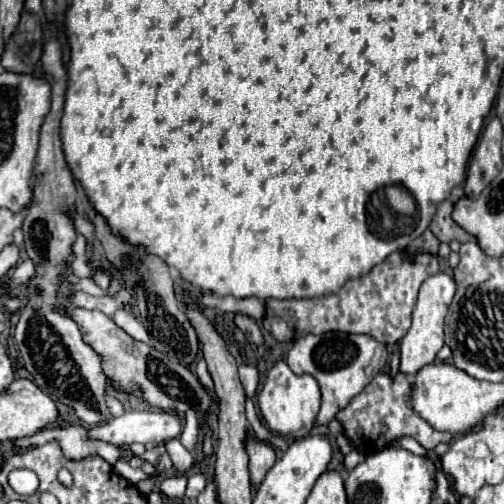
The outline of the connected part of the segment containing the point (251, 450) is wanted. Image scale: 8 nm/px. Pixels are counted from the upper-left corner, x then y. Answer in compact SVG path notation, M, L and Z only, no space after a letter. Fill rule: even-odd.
M247 431L245 449L247 449L247 455L249 455L251 485L257 489L257 487L261 485L261 481L265 479L267 471L275 465L277 453L275 453L275 449L273 449L269 443L255 439L255 435L253 435L251 431Z

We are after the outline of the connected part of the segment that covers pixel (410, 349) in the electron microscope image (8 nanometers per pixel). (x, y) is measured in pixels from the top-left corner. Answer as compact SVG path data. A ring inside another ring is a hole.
M435 273L423 281L423 285L419 289L417 307L413 311L413 323L411 323L407 335L399 341L403 375L413 377L423 365L429 365L435 361L437 351L443 347L443 325L445 325L445 315L447 315L449 303L453 301L453 295L455 295L455 279L447 273Z

